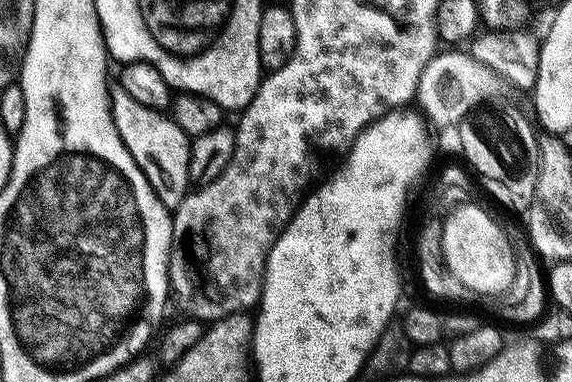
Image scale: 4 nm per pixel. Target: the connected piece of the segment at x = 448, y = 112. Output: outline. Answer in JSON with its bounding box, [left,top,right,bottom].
[415,48,506,123]

